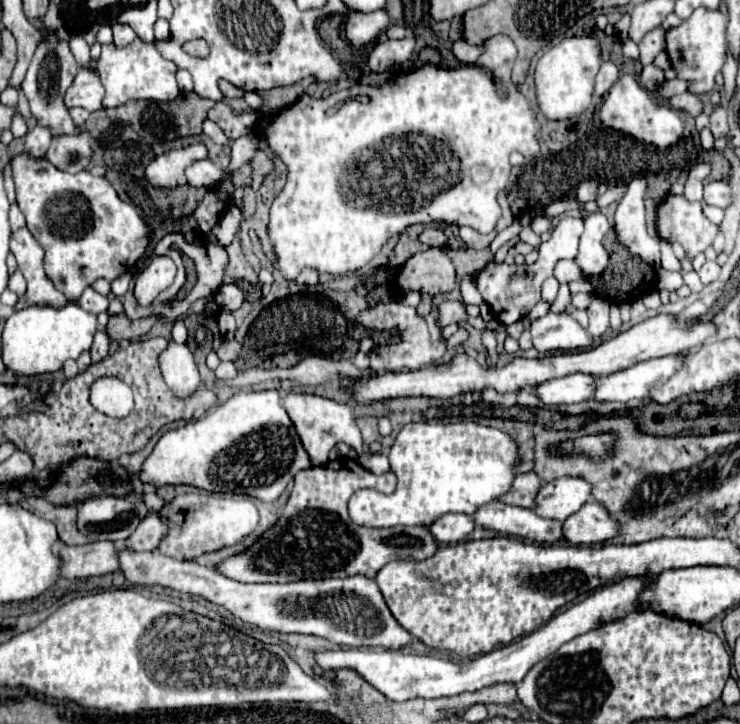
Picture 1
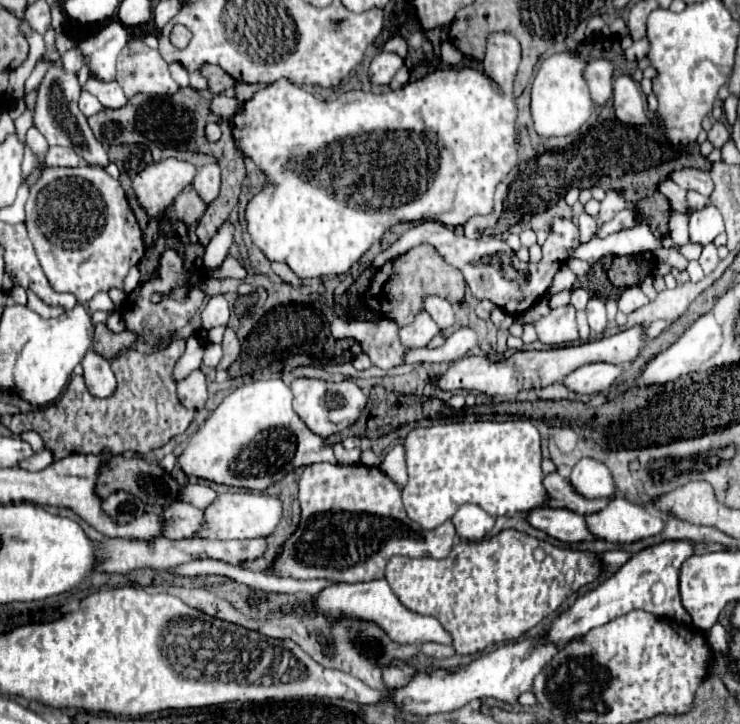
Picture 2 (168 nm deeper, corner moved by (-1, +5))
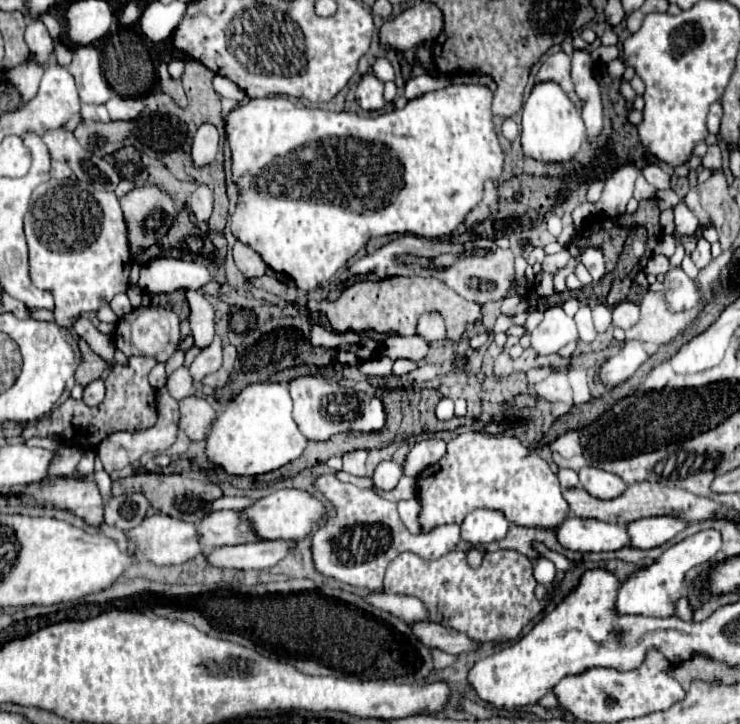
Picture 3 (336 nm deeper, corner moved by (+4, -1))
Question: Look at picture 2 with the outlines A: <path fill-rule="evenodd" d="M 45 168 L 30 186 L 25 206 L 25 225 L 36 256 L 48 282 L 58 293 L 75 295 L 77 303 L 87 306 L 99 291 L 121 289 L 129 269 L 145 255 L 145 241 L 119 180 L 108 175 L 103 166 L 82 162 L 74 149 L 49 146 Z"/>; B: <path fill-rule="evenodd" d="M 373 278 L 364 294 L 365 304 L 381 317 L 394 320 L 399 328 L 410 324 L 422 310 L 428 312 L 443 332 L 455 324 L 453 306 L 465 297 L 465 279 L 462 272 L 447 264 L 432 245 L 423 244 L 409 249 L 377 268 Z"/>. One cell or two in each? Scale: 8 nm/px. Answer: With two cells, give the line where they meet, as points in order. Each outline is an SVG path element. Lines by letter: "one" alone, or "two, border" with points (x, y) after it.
A: two, border (83, 162), (73, 167), (45, 166)
B: two, border (453, 305), (439, 295), (430, 294), (422, 301), (423, 309)

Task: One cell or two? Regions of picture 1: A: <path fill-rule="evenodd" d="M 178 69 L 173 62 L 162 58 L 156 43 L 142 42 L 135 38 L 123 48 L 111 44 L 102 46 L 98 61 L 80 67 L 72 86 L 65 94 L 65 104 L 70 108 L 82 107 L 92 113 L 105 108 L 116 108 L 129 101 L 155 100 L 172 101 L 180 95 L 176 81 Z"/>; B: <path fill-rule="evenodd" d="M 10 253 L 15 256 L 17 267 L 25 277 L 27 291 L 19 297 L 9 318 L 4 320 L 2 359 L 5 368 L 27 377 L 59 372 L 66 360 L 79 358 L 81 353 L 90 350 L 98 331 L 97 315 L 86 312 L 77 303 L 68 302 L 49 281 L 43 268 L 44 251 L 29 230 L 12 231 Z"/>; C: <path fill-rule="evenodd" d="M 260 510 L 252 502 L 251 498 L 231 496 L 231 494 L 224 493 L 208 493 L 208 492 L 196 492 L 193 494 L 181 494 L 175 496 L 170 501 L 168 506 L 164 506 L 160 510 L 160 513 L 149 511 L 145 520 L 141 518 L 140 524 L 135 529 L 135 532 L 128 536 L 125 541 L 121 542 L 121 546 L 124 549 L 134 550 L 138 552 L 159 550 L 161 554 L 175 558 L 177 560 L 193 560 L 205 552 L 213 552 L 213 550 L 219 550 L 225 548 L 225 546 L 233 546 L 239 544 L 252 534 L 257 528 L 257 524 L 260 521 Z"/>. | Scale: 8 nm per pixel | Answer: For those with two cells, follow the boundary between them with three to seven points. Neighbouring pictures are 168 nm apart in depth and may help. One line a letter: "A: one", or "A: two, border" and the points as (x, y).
A: two, border (89, 66), (98, 71), (104, 87), (103, 106)
B: two, border (68, 302), (60, 308), (35, 304), (15, 308)
C: two, border (159, 514), (167, 520), (170, 527), (159, 543), (158, 548)

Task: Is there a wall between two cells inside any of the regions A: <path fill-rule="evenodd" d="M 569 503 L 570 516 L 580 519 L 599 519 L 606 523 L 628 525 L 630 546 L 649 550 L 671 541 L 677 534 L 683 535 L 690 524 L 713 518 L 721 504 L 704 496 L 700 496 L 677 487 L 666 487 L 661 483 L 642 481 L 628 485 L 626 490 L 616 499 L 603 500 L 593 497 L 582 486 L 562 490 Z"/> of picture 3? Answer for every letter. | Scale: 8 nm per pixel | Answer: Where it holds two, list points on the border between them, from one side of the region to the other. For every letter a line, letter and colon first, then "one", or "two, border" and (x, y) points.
A: two, border (690, 523), (682, 518), (663, 514), (638, 518), (627, 524)

